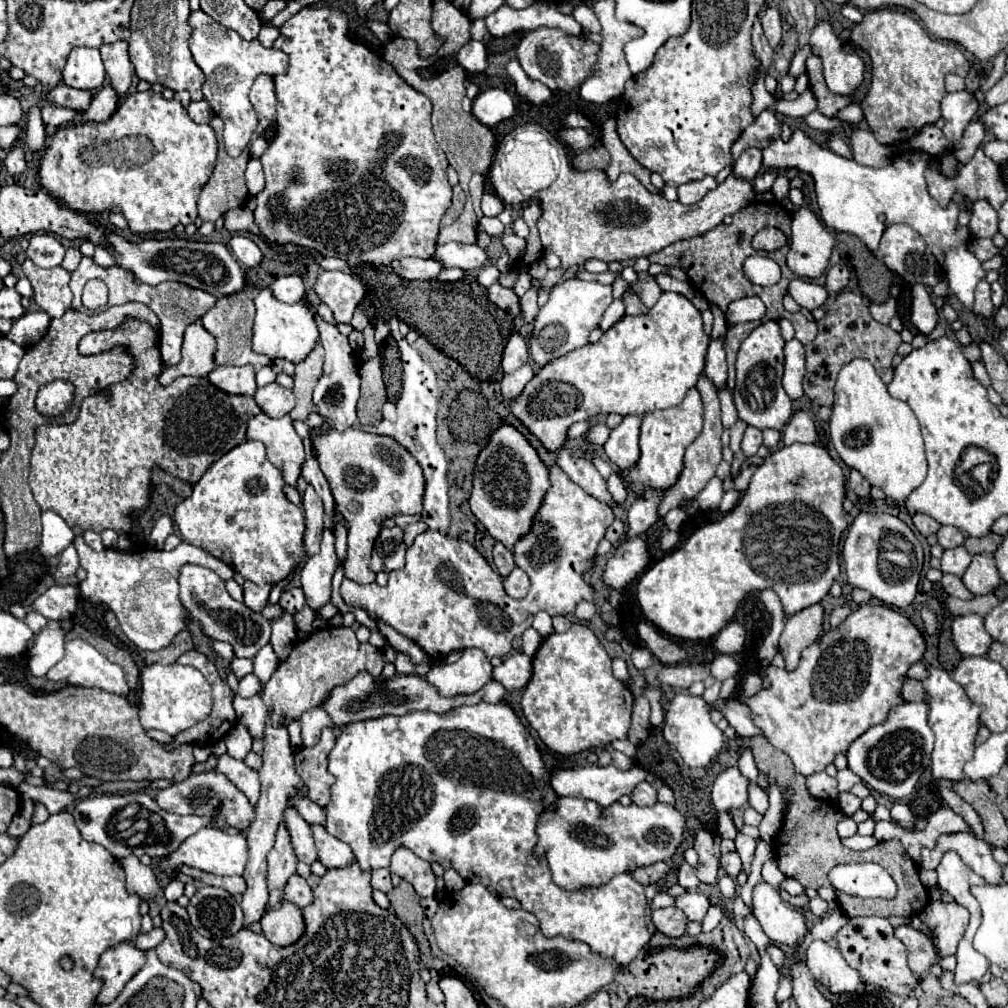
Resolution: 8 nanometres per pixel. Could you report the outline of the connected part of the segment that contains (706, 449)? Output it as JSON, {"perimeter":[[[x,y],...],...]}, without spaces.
{"perimeter":[[[701,374],[699,380],[697,380],[697,390],[701,392],[701,398],[703,398],[703,404],[705,404],[705,424],[703,424],[703,430],[701,434],[697,436],[697,440],[687,448],[685,452],[685,468],[677,480],[677,484],[667,490],[667,494],[663,496],[659,508],[657,508],[657,514],[659,518],[663,518],[671,508],[679,508],[681,500],[683,498],[691,498],[691,496],[697,496],[705,484],[715,476],[715,468],[719,466],[719,462],[723,460],[723,448],[721,448],[721,432],[723,432],[723,424],[721,424],[721,412],[719,412],[719,396],[717,396],[717,388],[715,384],[705,376]]]}

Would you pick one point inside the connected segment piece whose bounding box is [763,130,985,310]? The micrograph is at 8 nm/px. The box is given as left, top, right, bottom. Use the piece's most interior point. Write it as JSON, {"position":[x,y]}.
{"position":[861,200]}

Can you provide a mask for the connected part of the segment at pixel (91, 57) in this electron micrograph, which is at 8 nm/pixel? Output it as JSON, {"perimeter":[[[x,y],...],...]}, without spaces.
{"perimeter":[[[87,46],[73,48],[63,68],[63,82],[81,90],[101,88],[105,82],[105,68],[99,50]]]}

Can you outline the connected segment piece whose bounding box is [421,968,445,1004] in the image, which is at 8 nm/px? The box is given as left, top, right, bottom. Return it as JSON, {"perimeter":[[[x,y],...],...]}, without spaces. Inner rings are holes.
{"perimeter":[[[427,968],[421,970],[421,978],[423,978],[425,984],[427,984],[427,998],[429,998],[433,1004],[441,1004],[441,1002],[445,1000],[445,998],[443,998],[443,992],[439,990],[437,980],[433,980],[433,978],[429,976],[429,970],[427,970]]]}

